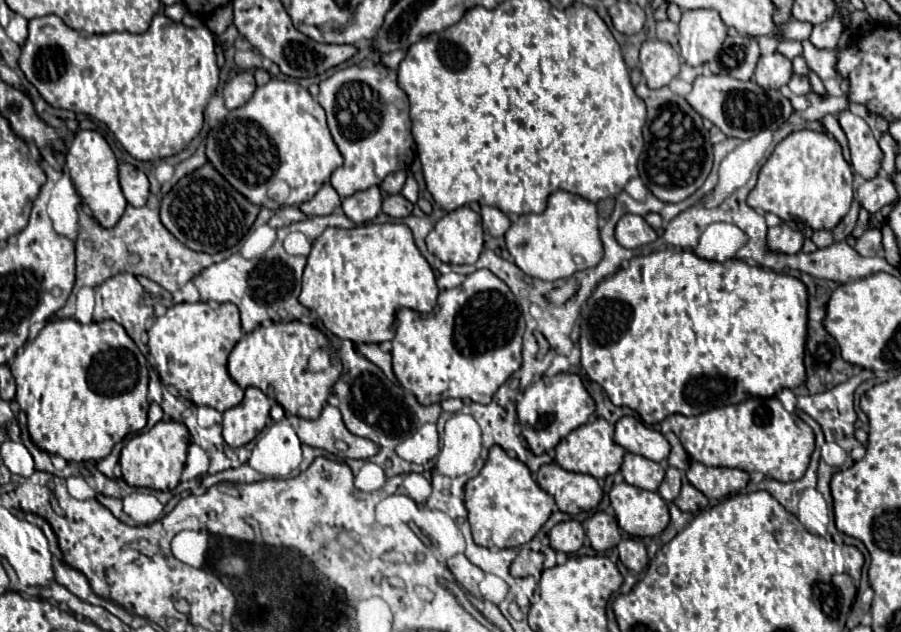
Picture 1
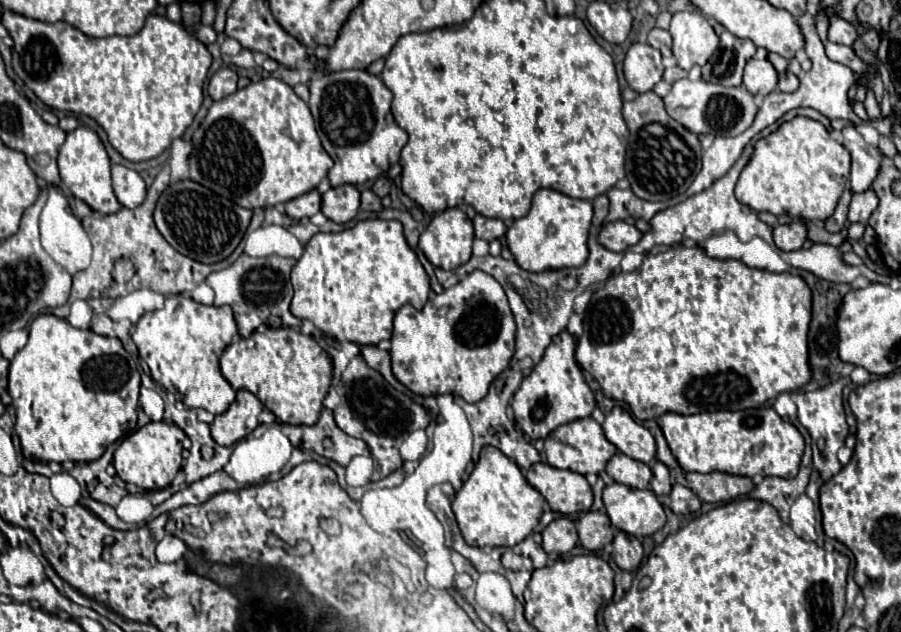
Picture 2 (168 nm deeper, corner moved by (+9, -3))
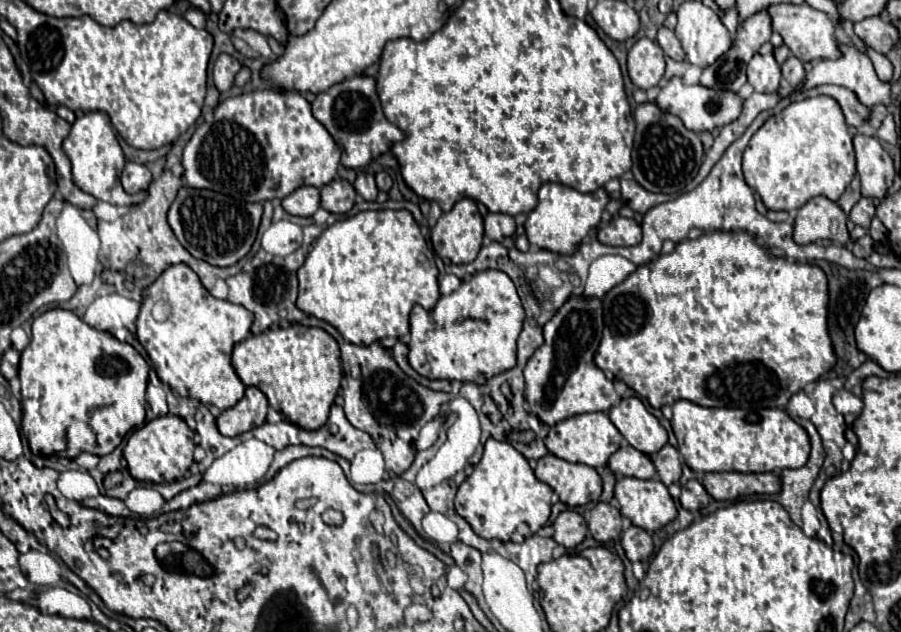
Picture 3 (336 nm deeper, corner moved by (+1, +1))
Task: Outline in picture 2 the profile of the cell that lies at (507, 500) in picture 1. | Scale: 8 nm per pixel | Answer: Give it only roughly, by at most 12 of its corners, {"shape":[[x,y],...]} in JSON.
{"shape":[[483,446],[451,508],[467,544],[515,546],[549,509]]}

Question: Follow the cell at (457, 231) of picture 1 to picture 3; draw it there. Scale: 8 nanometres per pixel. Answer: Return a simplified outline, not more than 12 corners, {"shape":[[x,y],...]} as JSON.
{"shape":[[459,200],[431,230],[435,254],[453,264],[475,260],[483,218]]}

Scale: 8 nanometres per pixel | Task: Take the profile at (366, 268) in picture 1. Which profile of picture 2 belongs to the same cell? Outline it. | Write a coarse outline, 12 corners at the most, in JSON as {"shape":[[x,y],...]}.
{"shape":[[397,220],[315,234],[297,318],[339,342],[391,338],[431,286]]}

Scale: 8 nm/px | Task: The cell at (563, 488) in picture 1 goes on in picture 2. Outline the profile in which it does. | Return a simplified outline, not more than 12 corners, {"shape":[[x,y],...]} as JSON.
{"shape":[[545,462],[527,482],[553,512],[587,512],[593,492],[583,474]]}

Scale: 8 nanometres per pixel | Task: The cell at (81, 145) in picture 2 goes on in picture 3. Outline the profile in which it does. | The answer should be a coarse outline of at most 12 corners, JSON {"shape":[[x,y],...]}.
{"shape":[[105,112],[77,118],[63,150],[73,182],[131,206],[147,192],[119,184],[125,156]]}

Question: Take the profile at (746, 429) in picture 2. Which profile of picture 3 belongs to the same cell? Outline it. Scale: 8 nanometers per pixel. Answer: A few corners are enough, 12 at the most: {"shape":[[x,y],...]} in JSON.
{"shape":[[673,404],[695,472],[803,468],[809,434],[779,408]]}

